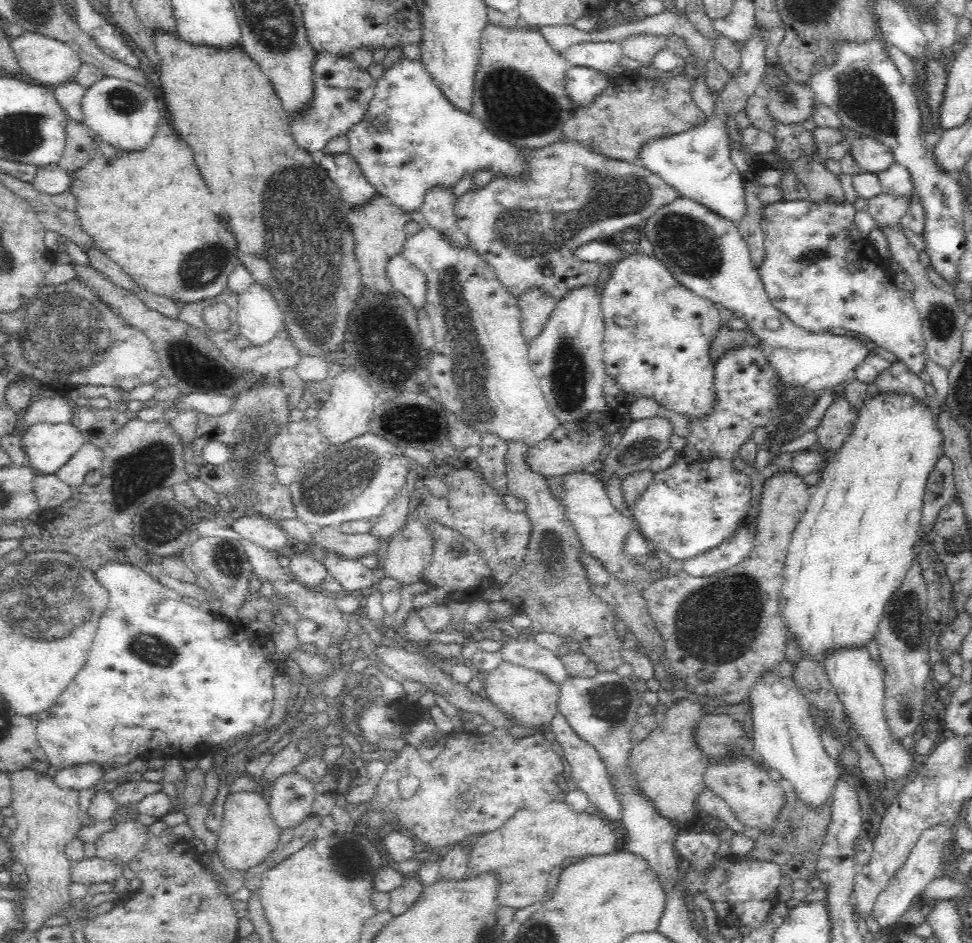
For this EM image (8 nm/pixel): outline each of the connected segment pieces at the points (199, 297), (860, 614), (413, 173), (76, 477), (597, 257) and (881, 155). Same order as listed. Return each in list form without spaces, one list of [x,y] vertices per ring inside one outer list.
[[[161,117],[153,142],[145,152],[116,151],[83,120],[66,119],[65,133],[63,158],[57,166],[72,176],[69,192],[76,197],[73,211],[80,227],[94,245],[134,280],[138,288],[184,304],[215,298],[228,289],[228,276],[240,264],[237,244],[208,208],[210,190],[194,164],[190,147],[175,132],[170,119]]]
[[[878,394],[870,396],[864,406],[858,410],[858,418],[854,422],[854,432],[838,452],[828,457],[828,466],[822,470],[820,482],[812,488],[811,499],[807,504],[806,514],[802,516],[792,534],[786,560],[783,566],[782,584],[779,588],[778,606],[779,614],[783,620],[783,627],[788,633],[788,640],[794,640],[798,652],[804,661],[818,663],[824,666],[831,655],[839,651],[860,651],[866,649],[866,644],[878,635],[878,624],[884,616],[884,608],[888,600],[892,599],[894,591],[898,590],[904,582],[905,574],[914,562],[914,546],[919,541],[919,525],[921,524],[921,506],[928,475],[932,472],[933,464],[942,452],[942,433],[933,423],[929,407],[916,398],[904,394]]]
[[[406,57],[394,63],[377,80],[375,94],[368,102],[368,108],[362,118],[346,132],[349,142],[348,154],[360,166],[366,181],[374,187],[392,207],[397,207],[410,218],[421,212],[427,195],[433,189],[452,189],[465,176],[472,176],[481,171],[488,171],[498,179],[518,181],[531,176],[531,161],[524,149],[516,143],[510,143],[490,132],[482,121],[471,111],[464,111],[452,104],[442,93],[442,89],[433,82],[420,60]]]
[[[85,442],[80,450],[56,472],[56,476],[71,489],[85,484],[88,471],[101,468],[103,452],[92,444]]]
[[[605,240],[592,241],[578,246],[574,254],[576,258],[598,264],[598,266],[614,266],[614,264],[622,262],[622,259],[628,258],[628,255],[635,252],[636,246],[636,244],[612,246],[612,244],[606,244]]]
[[[868,136],[854,138],[850,150],[862,173],[878,175],[896,163],[892,149],[888,145]]]

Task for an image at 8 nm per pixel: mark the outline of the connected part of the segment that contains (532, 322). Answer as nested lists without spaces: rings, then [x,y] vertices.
[[[529,291],[518,297],[521,335],[526,344],[530,344],[546,326],[557,303],[554,299],[542,295],[540,291]]]

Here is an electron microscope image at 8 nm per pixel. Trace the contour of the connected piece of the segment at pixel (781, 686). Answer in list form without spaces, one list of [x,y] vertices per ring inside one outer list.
[[[775,673],[765,675],[761,682],[752,688],[750,695],[748,703],[751,707],[754,730],[753,748],[762,762],[766,763],[774,775],[780,776],[782,782],[796,793],[796,797],[799,802],[803,803],[803,806],[811,808],[811,810],[818,810],[818,808],[826,806],[828,802],[831,804],[835,787],[841,778],[840,762],[826,752],[821,736],[816,731],[814,718],[811,716],[810,704],[804,701],[804,696],[794,685],[794,680],[780,678]]]

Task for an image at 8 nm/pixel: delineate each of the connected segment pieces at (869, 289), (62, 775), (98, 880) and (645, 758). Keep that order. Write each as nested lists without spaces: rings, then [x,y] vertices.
[[[808,199],[771,203],[768,207],[764,208],[763,220],[761,222],[761,228],[765,237],[765,254],[764,262],[762,262],[762,266],[758,268],[760,279],[762,279],[768,297],[773,302],[775,308],[782,311],[796,326],[814,333],[838,331],[855,336],[866,336],[866,338],[876,342],[876,344],[884,348],[884,350],[893,352],[898,360],[908,367],[908,370],[910,370],[912,374],[920,376],[922,370],[924,370],[923,354],[925,353],[925,340],[922,325],[920,324],[921,316],[911,298],[912,294],[908,292],[908,290],[902,290],[896,287],[893,282],[893,276],[887,271],[887,261],[877,253],[868,237],[864,238],[858,234],[854,223],[855,213],[856,209],[850,202],[846,202],[843,206],[836,205],[836,203],[816,204]]]
[[[86,764],[86,766],[74,766],[70,769],[63,769],[60,771],[52,771],[52,781],[60,789],[71,789],[82,791],[90,789],[92,786],[101,781],[103,777],[102,769],[93,764]]]
[[[84,857],[81,860],[71,861],[69,871],[74,882],[82,884],[104,884],[112,883],[116,878],[122,876],[122,871],[118,864],[113,861],[108,862],[96,857]]]
[[[690,699],[672,704],[650,734],[630,747],[625,758],[625,770],[634,781],[630,786],[641,798],[654,807],[655,812],[672,821],[685,823],[693,817],[694,800],[706,790],[704,769],[708,757],[697,747],[693,739],[693,726],[700,716],[708,714],[706,706]]]

